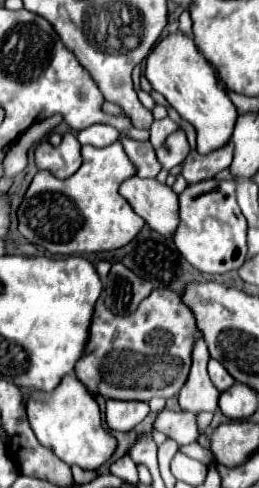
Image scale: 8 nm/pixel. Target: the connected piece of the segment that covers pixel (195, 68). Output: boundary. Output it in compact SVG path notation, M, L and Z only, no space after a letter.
M175 32L161 40L147 58L145 76L151 82L153 90L163 94L167 102L181 114L181 118L193 124L193 128L197 130L199 154L219 150L231 140L231 132L237 120L237 108L233 106L225 90L219 88L213 68L203 58L203 54L197 50L195 42L189 36Z

